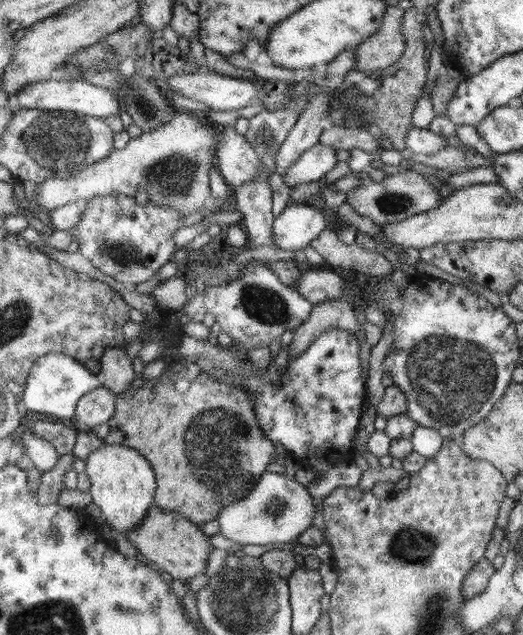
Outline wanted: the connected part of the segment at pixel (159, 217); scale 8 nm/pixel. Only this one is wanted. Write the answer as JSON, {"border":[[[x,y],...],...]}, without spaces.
{"border":[[[113,194],[107,197],[95,196],[86,200],[86,209],[80,215],[80,221],[76,227],[66,230],[54,230],[41,233],[35,228],[27,227],[24,231],[20,231],[20,236],[30,243],[38,243],[56,251],[67,251],[72,241],[78,240],[80,248],[78,252],[87,260],[92,262],[96,269],[100,269],[104,275],[110,275],[114,279],[123,283],[139,284],[148,281],[154,274],[164,266],[168,260],[173,258],[177,248],[174,244],[174,232],[182,227],[180,218],[182,213],[178,213],[176,209],[170,207],[158,207],[156,203],[150,203],[148,200],[144,205],[136,203],[136,199],[127,197],[126,195]]]}

